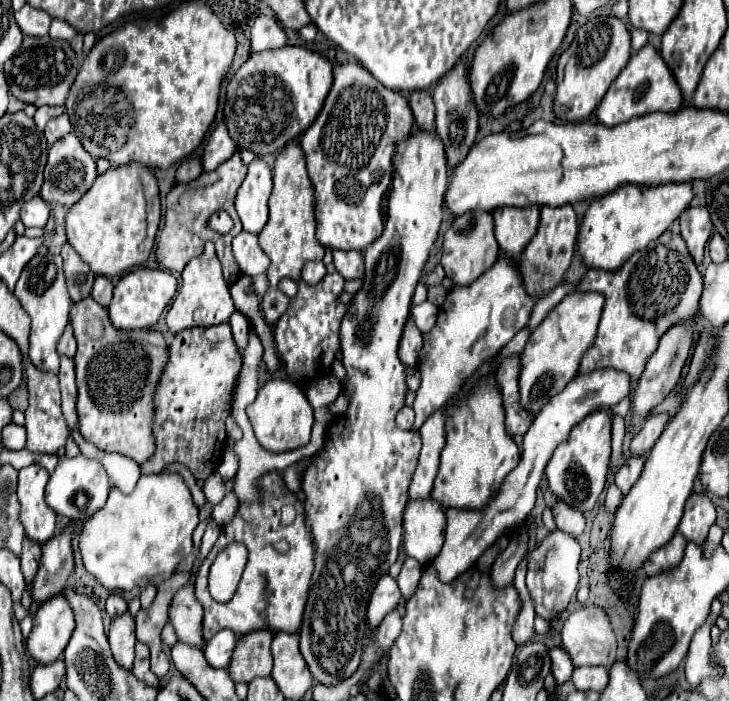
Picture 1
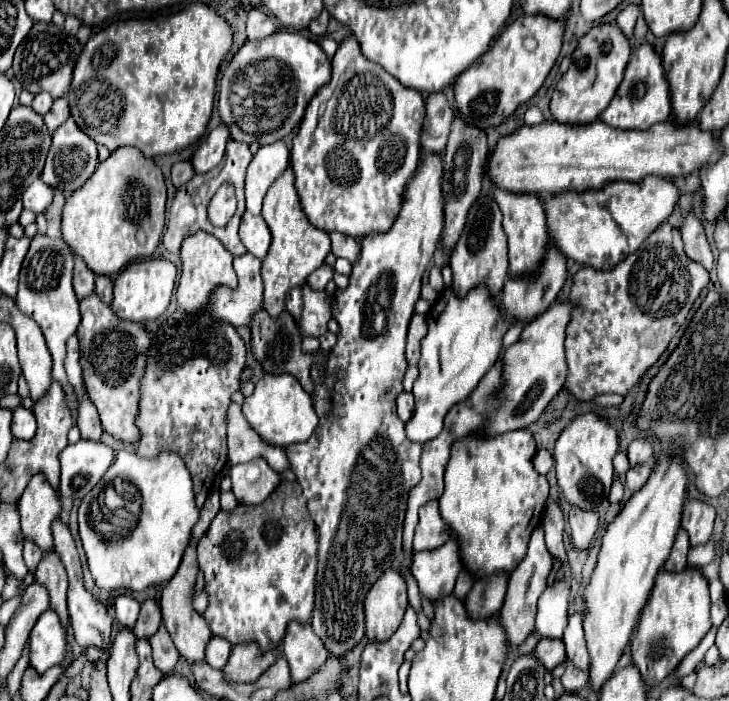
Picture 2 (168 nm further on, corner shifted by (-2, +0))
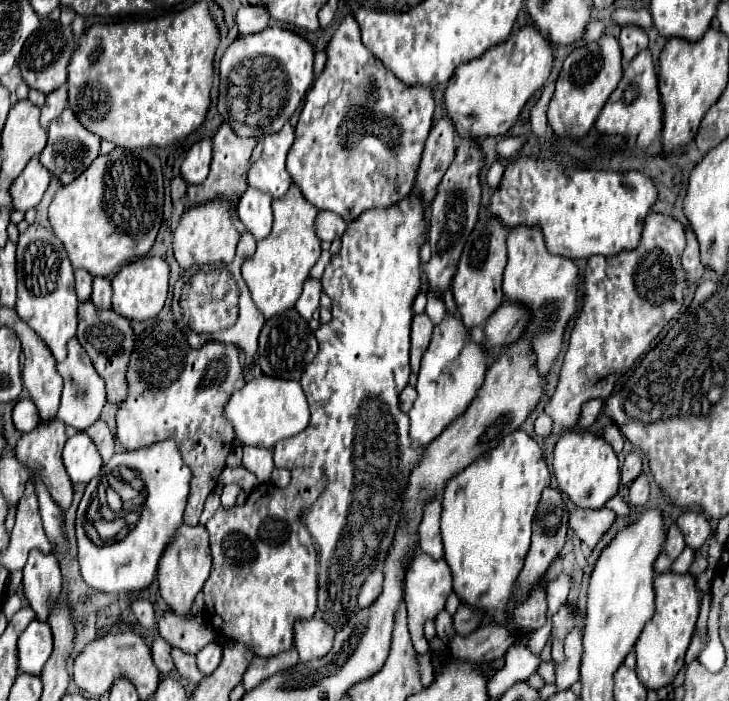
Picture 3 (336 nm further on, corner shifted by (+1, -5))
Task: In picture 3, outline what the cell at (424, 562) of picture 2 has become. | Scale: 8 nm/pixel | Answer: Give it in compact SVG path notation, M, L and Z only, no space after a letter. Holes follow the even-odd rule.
M419 553L405 575L405 603L407 603L407 611L409 611L409 629L411 629L413 647L421 655L429 653L429 645L423 635L423 623L427 619L435 619L435 615L439 611L443 611L451 589L453 589L453 579L451 579L451 571L449 571L449 565L445 563L445 559L435 561L429 555Z

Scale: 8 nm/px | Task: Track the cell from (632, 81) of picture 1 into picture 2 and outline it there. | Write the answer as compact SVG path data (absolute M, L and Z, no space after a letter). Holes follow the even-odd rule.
M644 42L642 46L638 46L632 52L630 62L628 62L626 72L624 72L624 80L618 86L608 108L600 114L600 120L606 122L608 126L618 128L618 130L632 130L632 128L648 130L656 122L670 120L670 116L672 116L670 92L666 86L666 78L662 74L660 56L654 52L654 48L648 42Z

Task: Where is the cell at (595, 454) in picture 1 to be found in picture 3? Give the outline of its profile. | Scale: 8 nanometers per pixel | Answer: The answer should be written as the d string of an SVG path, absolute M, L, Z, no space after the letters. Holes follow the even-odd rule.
M565 431L557 445L553 457L553 471L559 489L577 505L585 509L601 509L619 491L619 461L611 445L587 431Z

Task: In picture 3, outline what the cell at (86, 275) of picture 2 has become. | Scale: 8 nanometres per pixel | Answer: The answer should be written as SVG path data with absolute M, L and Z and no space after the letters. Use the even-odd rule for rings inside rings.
M75 269L75 289L77 289L77 299L81 303L91 297L91 283L93 283L93 277L87 271Z

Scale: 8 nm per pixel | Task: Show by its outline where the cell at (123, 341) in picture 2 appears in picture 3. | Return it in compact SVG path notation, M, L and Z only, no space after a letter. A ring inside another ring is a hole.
M85 301L79 305L79 329L77 339L91 357L91 363L95 371L99 371L99 377L105 381L107 389L107 403L121 405L123 399L127 399L127 359L135 347L135 333L131 329L129 319L117 315L115 311L103 311L97 309L91 301Z

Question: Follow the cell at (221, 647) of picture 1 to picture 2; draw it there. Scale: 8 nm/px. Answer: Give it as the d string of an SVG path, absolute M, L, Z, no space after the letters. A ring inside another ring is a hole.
M220 636L210 638L210 642L206 644L206 662L218 670L224 668L226 660L230 656L230 648L232 648L232 644L226 638L220 638Z

